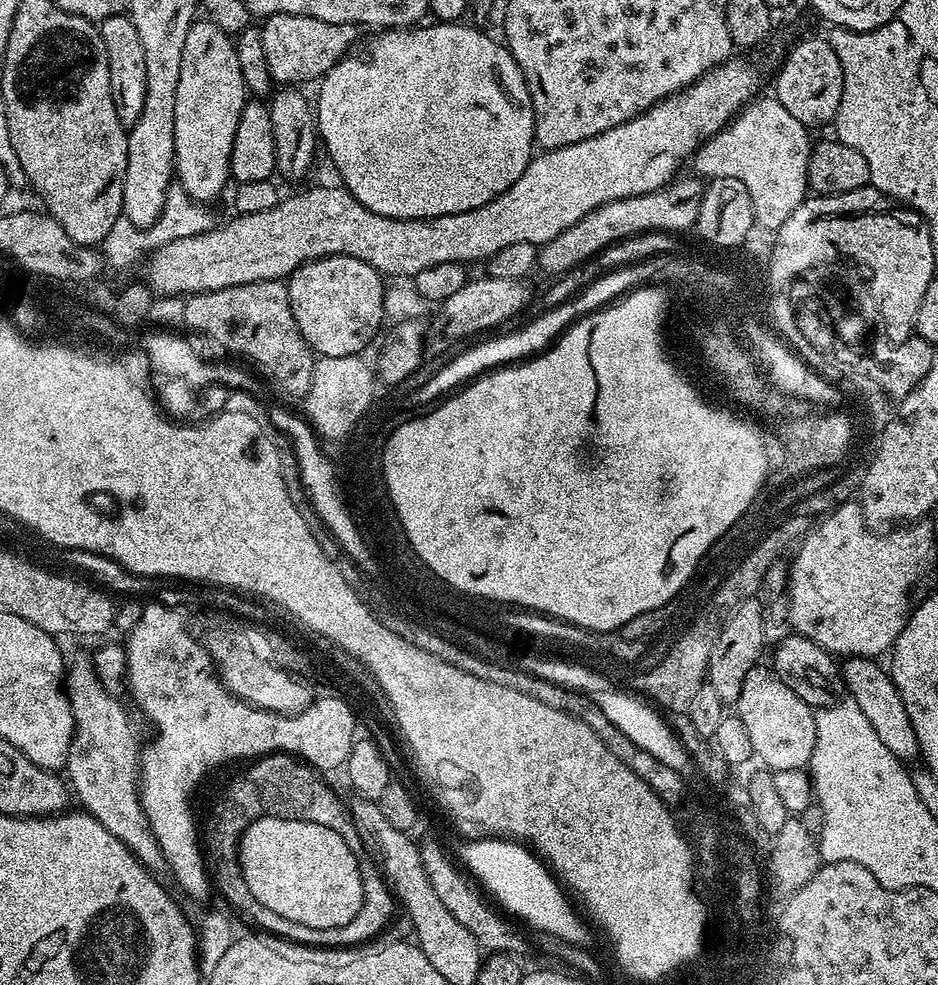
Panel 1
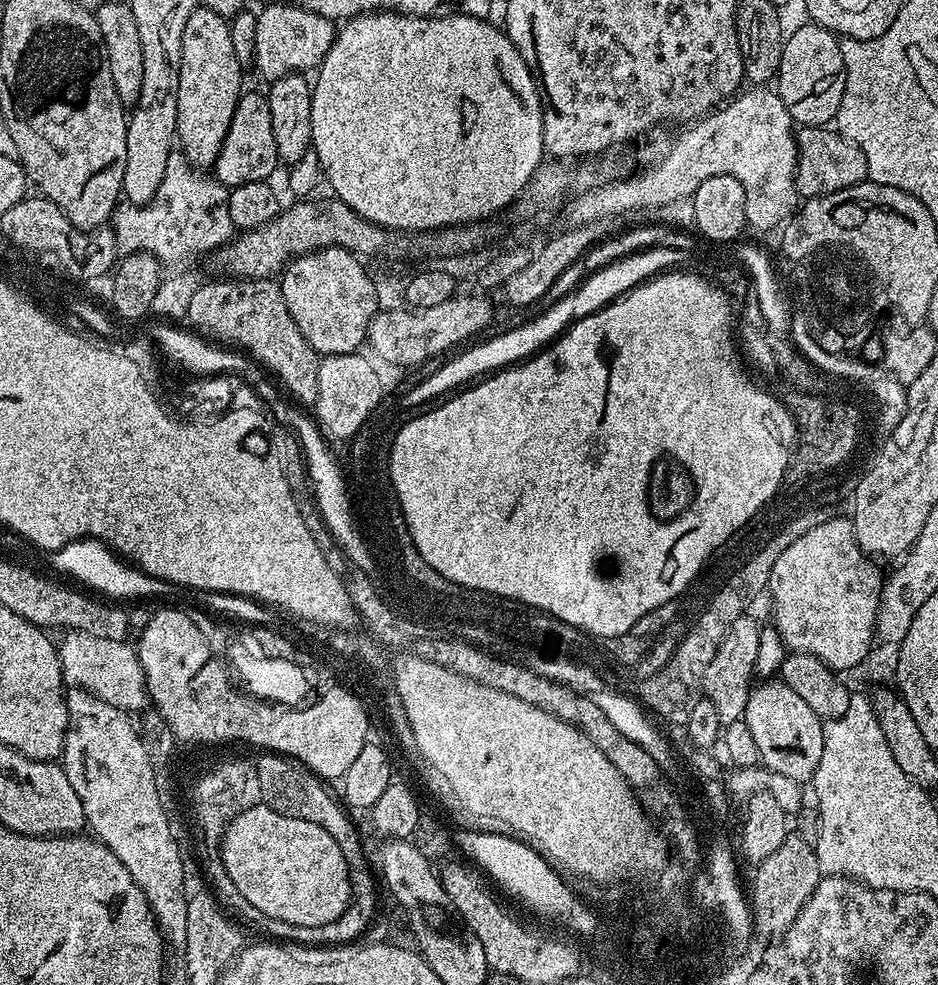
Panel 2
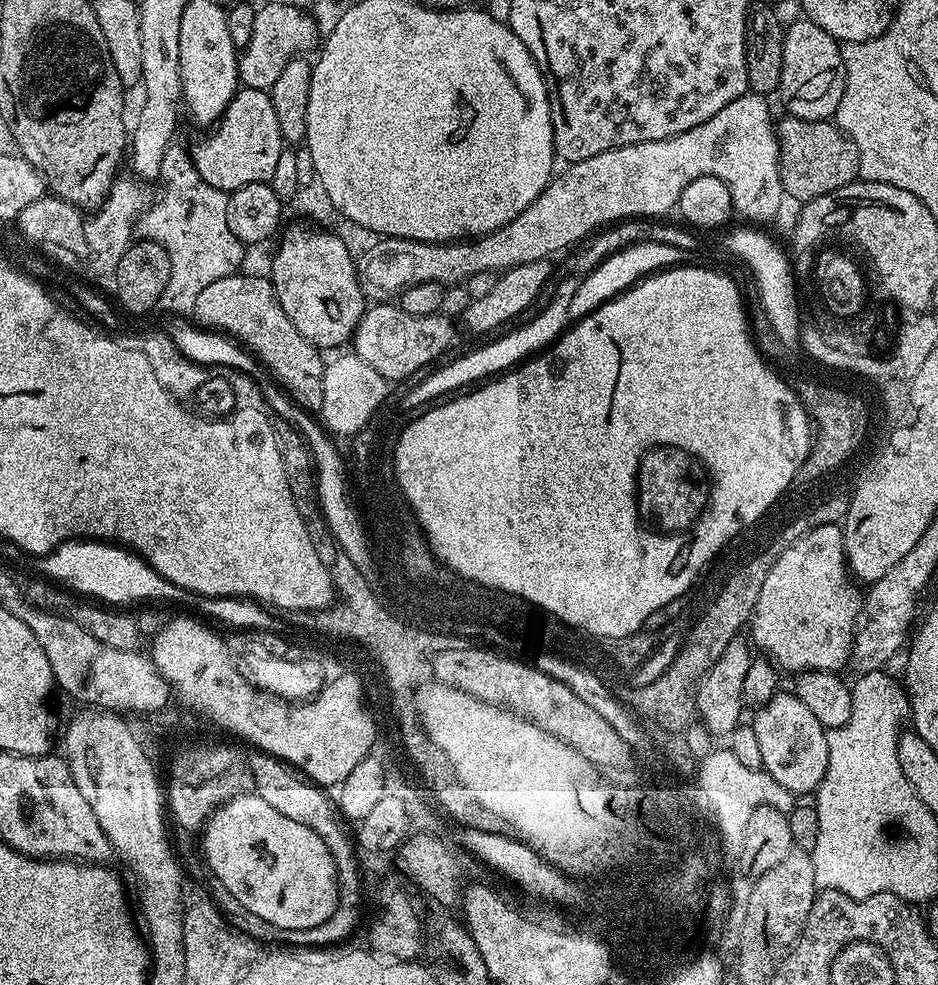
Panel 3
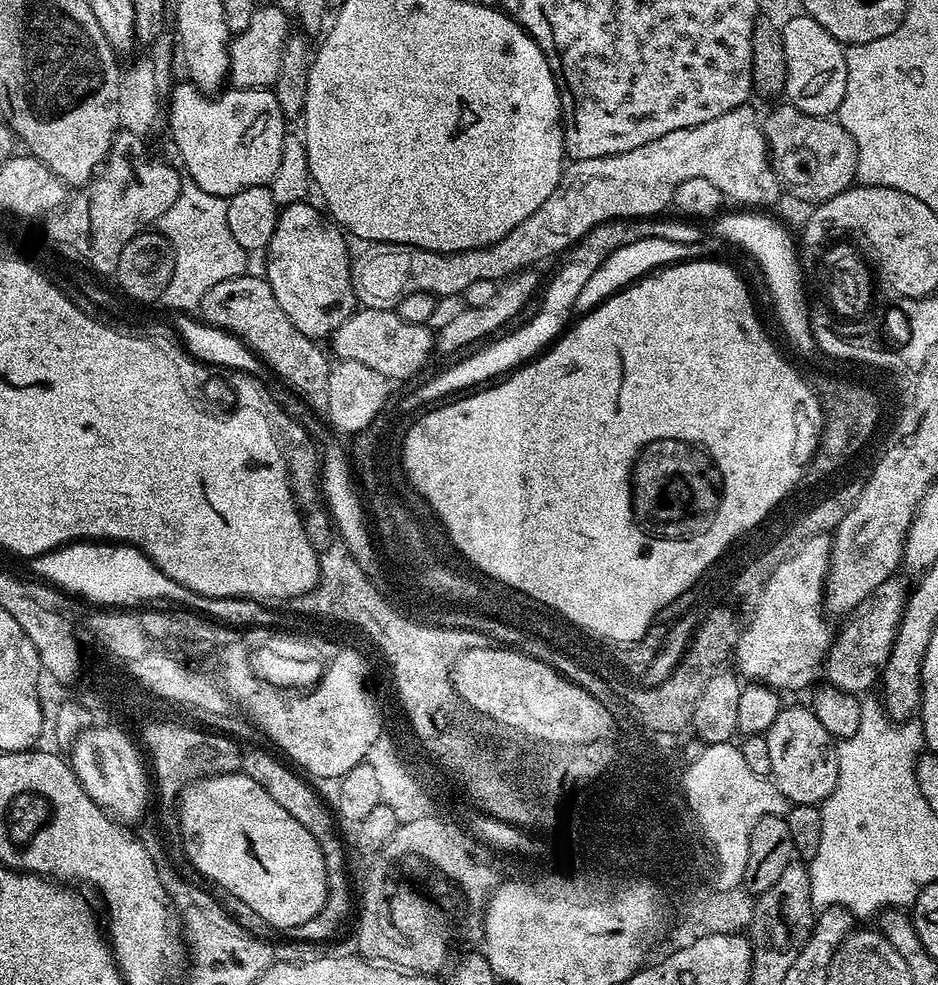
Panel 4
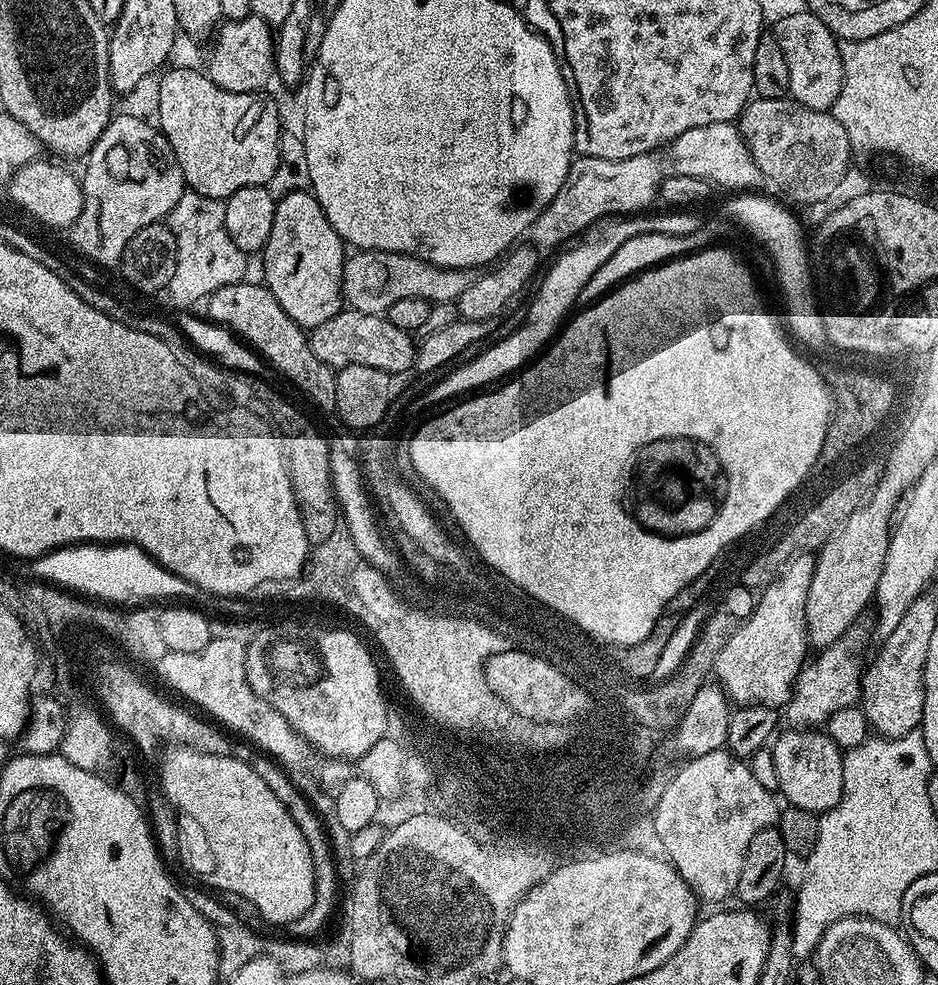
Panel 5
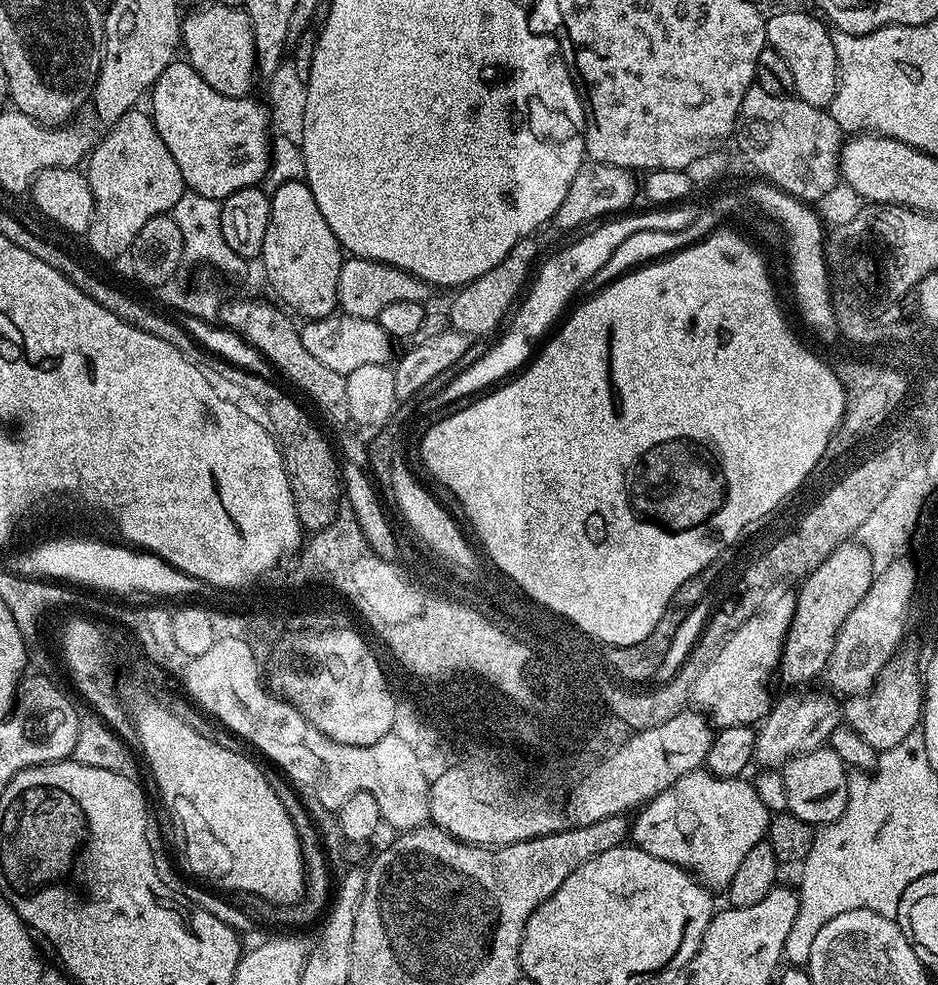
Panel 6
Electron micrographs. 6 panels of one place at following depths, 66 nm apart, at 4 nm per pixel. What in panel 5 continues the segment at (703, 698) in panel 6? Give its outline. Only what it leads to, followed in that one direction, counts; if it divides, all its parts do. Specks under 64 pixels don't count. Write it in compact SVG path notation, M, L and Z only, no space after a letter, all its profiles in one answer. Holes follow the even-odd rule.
M815 555L793 556L784 565L779 575L768 585L756 609L732 637L731 644L724 648L722 654L718 654L714 680L733 705L764 704L768 708L779 709L781 706L787 705L788 699L792 697L796 676L806 663L806 657L809 655L807 652L810 652L804 611L806 610L806 594L810 590L810 578L814 578L815 569Z

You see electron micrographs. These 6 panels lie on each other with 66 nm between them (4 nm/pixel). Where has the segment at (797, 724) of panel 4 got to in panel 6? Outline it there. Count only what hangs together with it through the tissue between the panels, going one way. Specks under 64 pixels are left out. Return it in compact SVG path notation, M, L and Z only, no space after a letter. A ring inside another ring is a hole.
M831 746L816 748L813 752L804 752L800 756L783 765L784 781L786 782L786 798L788 811L813 826L832 824L842 818L842 810L846 810L848 801L849 769L834 754Z

